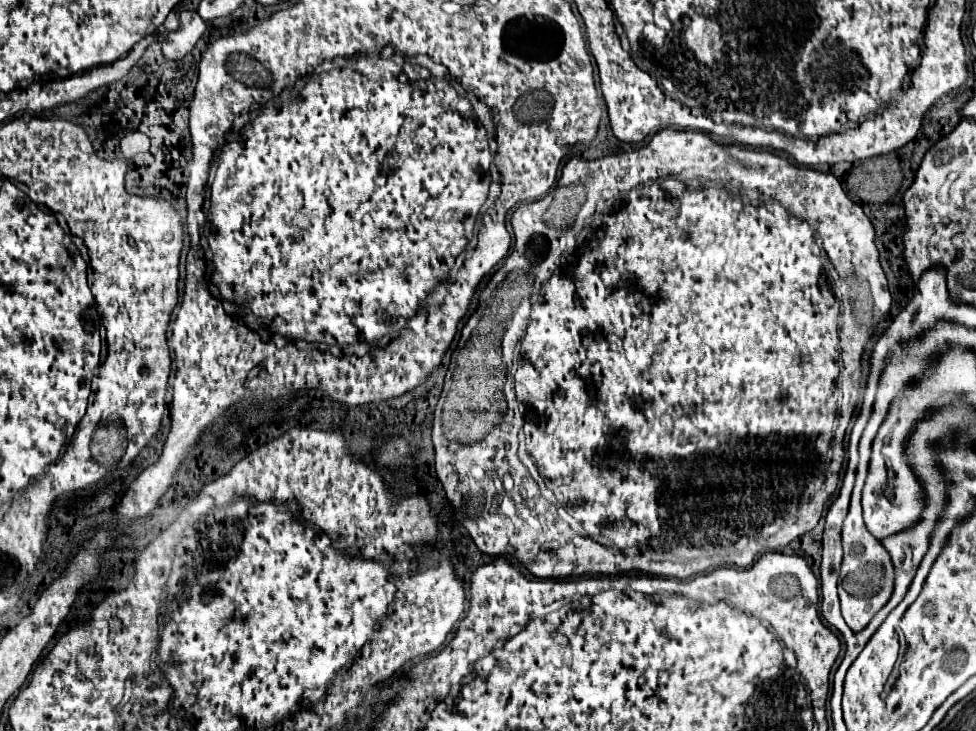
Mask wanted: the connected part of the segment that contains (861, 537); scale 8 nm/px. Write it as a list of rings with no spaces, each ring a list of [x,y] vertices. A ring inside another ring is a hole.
[[[860,460],[856,470],[856,482],[850,498],[850,508],[846,514],[846,520],[842,524],[842,548],[844,548],[844,560],[840,568],[840,582],[838,582],[838,596],[842,606],[842,616],[846,624],[860,632],[868,626],[868,622],[874,618],[874,614],[888,602],[892,590],[894,590],[894,566],[890,562],[888,552],[884,546],[866,530],[862,520],[862,506],[860,506],[860,494],[862,486],[868,474],[868,462]]]

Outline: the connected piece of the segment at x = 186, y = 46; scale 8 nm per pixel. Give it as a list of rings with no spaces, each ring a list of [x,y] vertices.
[[[184,10],[180,12],[180,28],[176,32],[170,32],[166,36],[166,42],[162,44],[162,54],[168,60],[180,60],[184,58],[200,40],[200,36],[206,32],[206,22],[198,16],[198,12]]]

